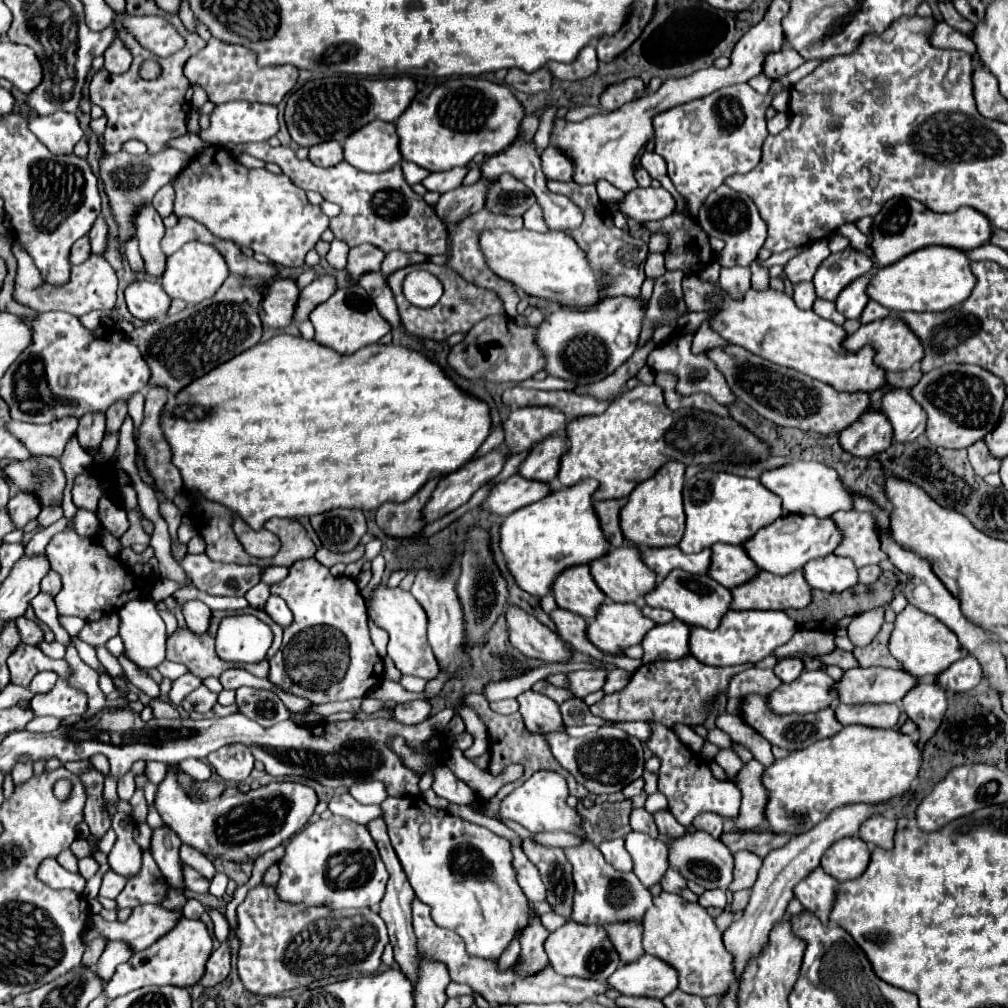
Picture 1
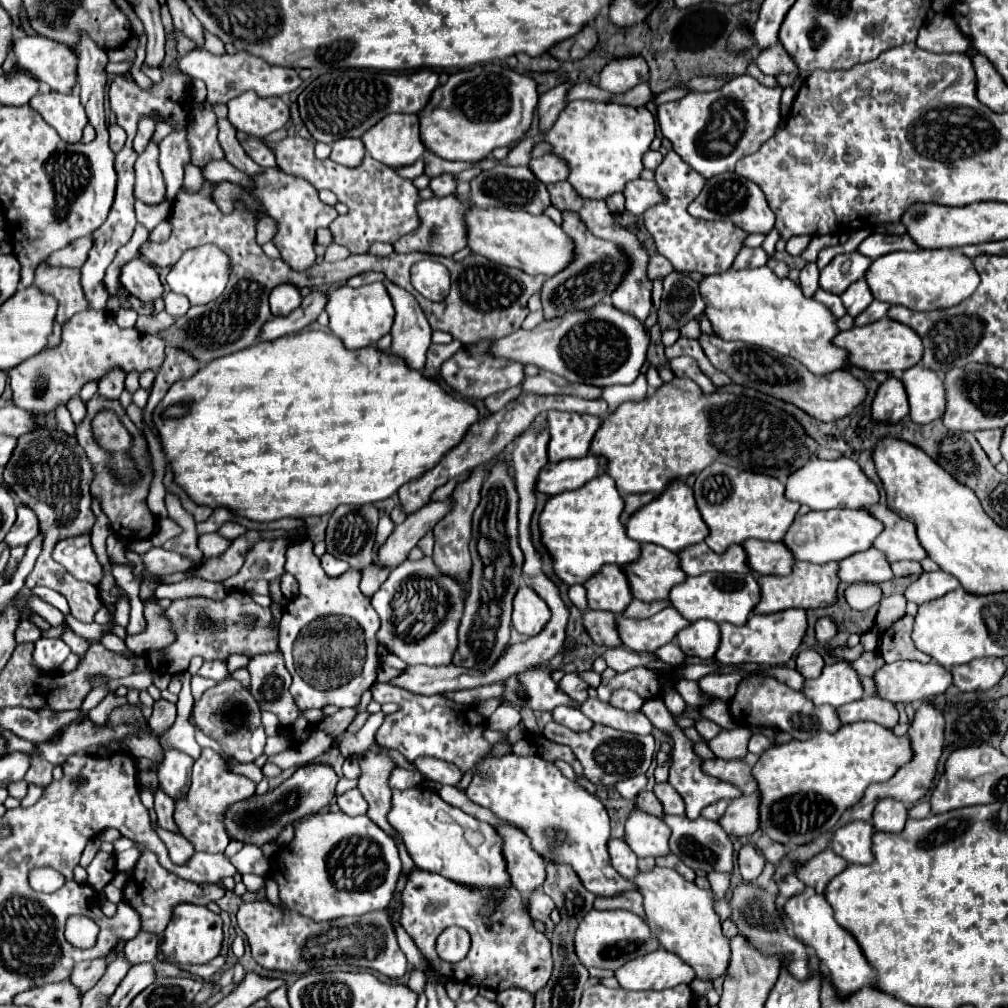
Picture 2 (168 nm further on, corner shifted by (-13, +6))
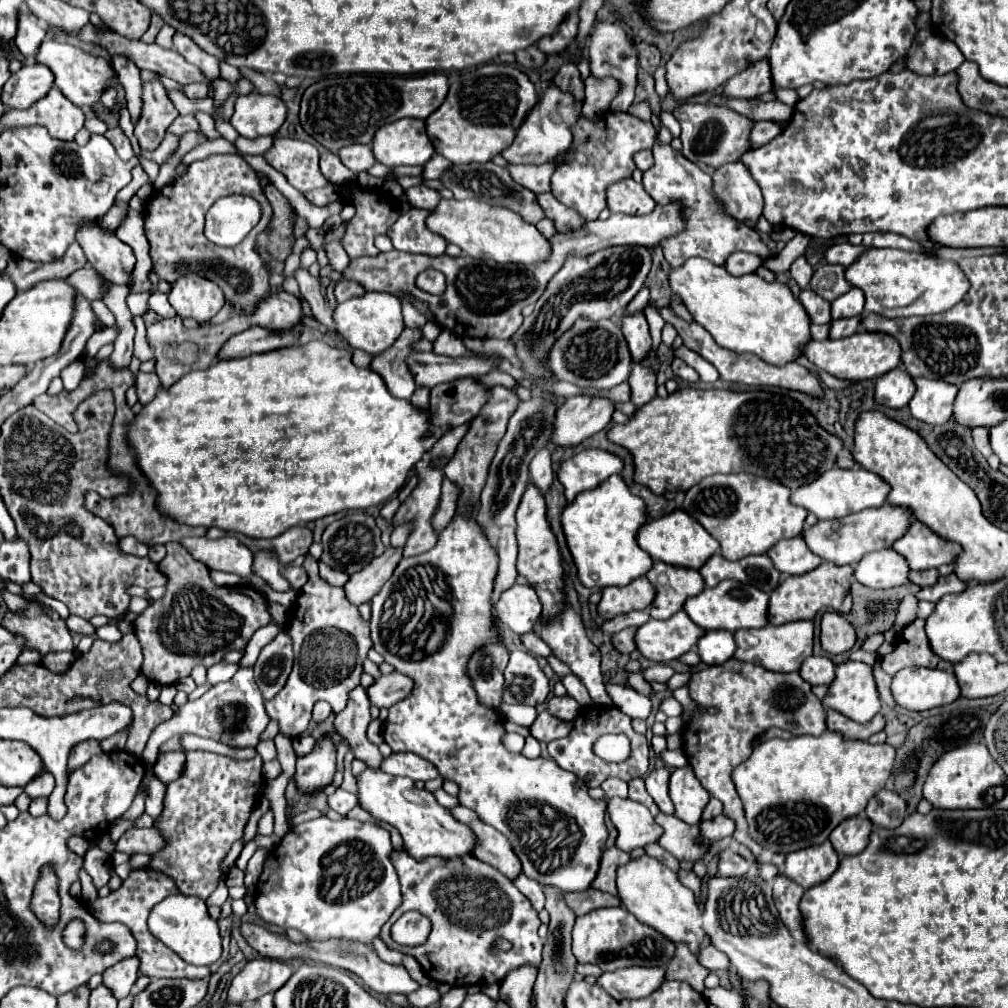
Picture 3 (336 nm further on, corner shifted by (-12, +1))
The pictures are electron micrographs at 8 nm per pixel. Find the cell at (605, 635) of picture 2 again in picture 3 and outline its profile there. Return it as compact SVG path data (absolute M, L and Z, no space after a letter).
M630 627L630 629L624 629L624 631L618 631L610 637L614 649L618 649L620 653L632 653L636 647L634 647L634 631L636 627Z

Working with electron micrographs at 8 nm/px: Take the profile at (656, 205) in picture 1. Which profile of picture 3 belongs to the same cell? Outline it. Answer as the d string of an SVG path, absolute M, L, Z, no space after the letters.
M624 179L608 187L608 209L610 213L624 213L624 215L648 215L654 211L656 201L646 193L642 183L634 179Z

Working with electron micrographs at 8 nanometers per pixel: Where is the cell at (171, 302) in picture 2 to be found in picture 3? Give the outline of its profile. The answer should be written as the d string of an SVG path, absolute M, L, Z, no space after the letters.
M154 293L154 295L150 297L148 305L150 305L150 309L154 309L154 311L156 311L158 315L162 315L162 317L176 317L176 311L174 311L172 305L168 303L168 295L164 295L164 293Z

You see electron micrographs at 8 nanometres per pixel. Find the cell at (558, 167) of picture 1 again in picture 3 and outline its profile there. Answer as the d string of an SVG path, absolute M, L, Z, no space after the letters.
M552 163L544 165L508 165L508 171L516 183L534 191L536 195L550 191L550 177L554 173Z

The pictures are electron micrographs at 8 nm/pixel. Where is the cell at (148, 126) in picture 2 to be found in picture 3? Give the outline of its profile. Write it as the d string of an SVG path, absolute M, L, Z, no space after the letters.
M114 55L112 59L114 69L118 71L118 79L126 91L126 101L128 101L128 111L132 117L132 123L138 121L138 115L142 115L142 81L140 81L140 71L126 59L126 55Z

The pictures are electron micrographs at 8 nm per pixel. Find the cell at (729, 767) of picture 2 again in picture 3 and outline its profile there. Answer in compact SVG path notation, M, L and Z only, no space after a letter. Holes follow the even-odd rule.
M736 659L696 671L688 687L690 697L702 707L702 711L686 725L682 737L688 763L692 765L702 787L724 803L724 815L736 821L736 841L750 847L754 855L760 855L762 847L750 839L744 807L732 781L732 771L750 757L752 743L770 727L780 727L792 735L822 735L826 731L826 711L822 701L810 691L812 685L806 683L796 671L774 673L760 665ZM708 707L716 707L718 713L708 715Z

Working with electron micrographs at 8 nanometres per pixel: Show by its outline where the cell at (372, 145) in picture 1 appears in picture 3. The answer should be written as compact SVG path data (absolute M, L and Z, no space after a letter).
M400 119L376 131L372 153L386 167L426 165L434 155L434 147L422 119Z

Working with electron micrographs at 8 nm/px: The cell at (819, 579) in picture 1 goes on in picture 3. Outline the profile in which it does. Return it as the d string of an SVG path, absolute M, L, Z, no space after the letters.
M882 549L864 555L854 567L854 577L870 589L890 589L904 585L908 581L908 571L908 563L902 555L892 549Z

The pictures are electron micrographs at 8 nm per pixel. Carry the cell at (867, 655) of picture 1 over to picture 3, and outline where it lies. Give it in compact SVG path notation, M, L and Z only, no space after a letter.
M916 619L910 625L906 625L892 653L882 657L882 669L888 675L896 675L904 667L930 667L930 669L950 667L950 663L944 663L940 657L932 653L924 633L922 619Z

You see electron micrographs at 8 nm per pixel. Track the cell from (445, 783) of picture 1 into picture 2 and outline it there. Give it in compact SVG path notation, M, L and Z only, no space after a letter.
M419 756L413 766L417 772L421 772L427 780L439 782L439 784L451 784L455 786L461 780L461 770L457 766L451 766L439 758L429 758L429 756Z

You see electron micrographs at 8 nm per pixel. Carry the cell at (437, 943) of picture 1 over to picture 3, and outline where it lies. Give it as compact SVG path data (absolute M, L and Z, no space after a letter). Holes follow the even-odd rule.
M392 851L392 861L400 877L400 887L402 887L402 905L394 915L386 921L386 925L380 931L380 937L398 951L404 951L422 965L424 973L430 975L436 983L448 983L452 987L468 987L468 985L490 985L490 983L500 983L512 969L532 965L540 965L540 951L542 951L542 939L538 937L538 911L532 907L532 903L514 887L506 875L500 871L494 871L494 867L482 863L480 859L474 857L462 857L462 859L424 859L424 861L414 861L406 851ZM406 911L420 911L432 921L432 933L424 945L418 947L402 947L400 943L394 943L390 939L390 927L394 921L406 913ZM496 939L506 939L512 943L512 949L500 951L494 949Z

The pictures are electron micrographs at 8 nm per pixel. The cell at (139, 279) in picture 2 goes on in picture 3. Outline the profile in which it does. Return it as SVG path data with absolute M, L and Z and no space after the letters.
M98 223L84 225L76 241L82 245L88 263L110 283L122 283L130 287L136 257L126 243L116 235L100 229Z

